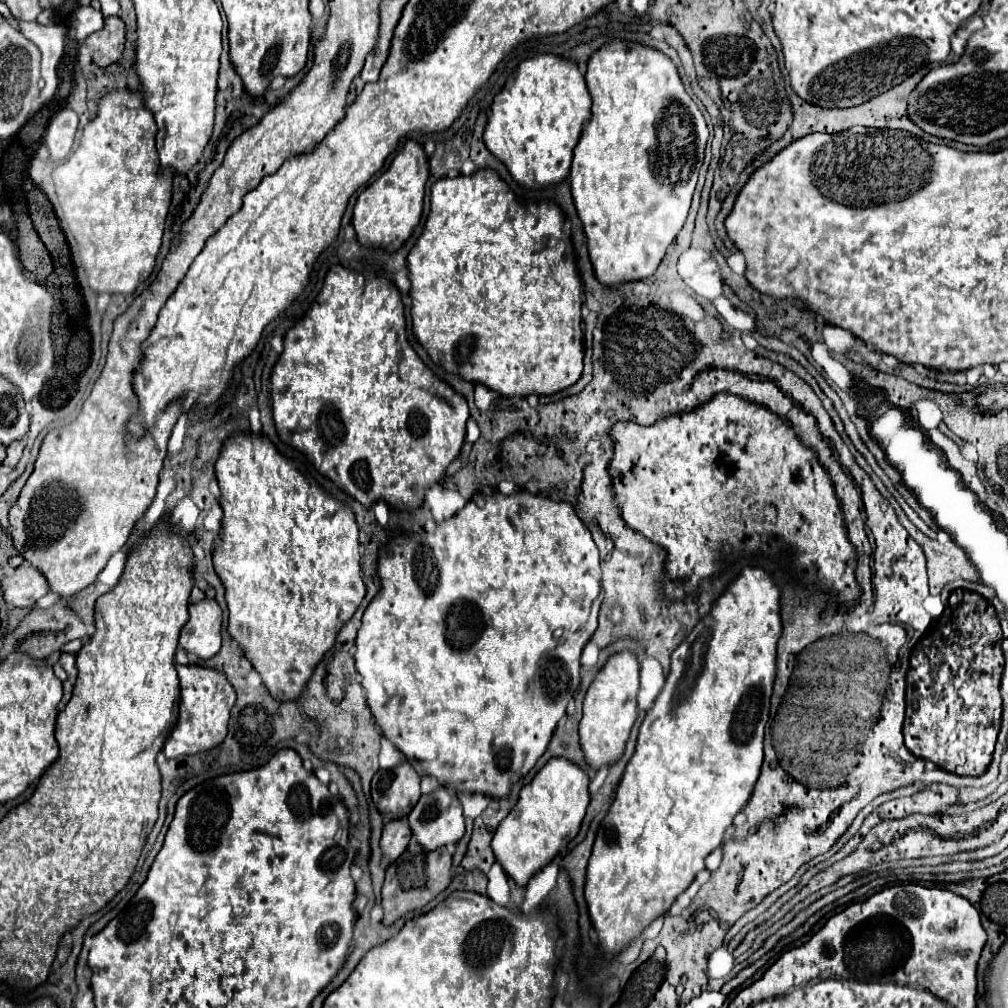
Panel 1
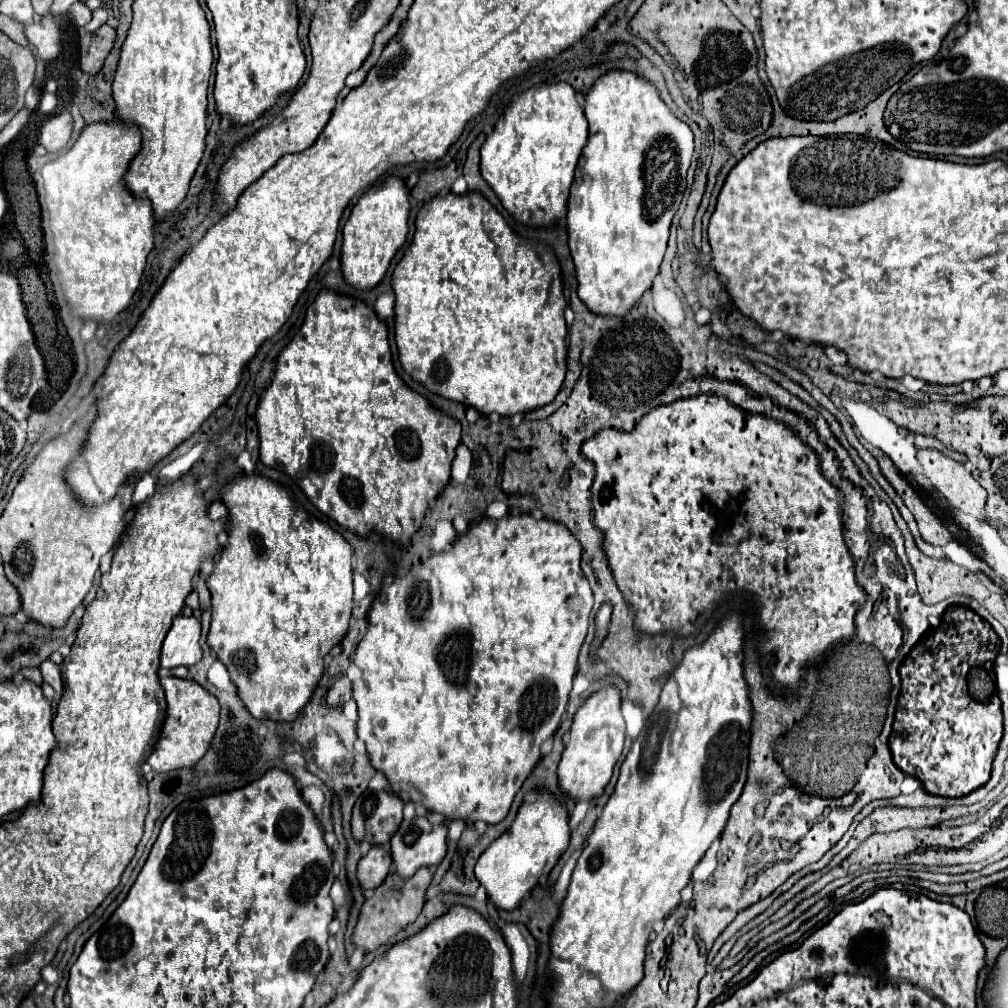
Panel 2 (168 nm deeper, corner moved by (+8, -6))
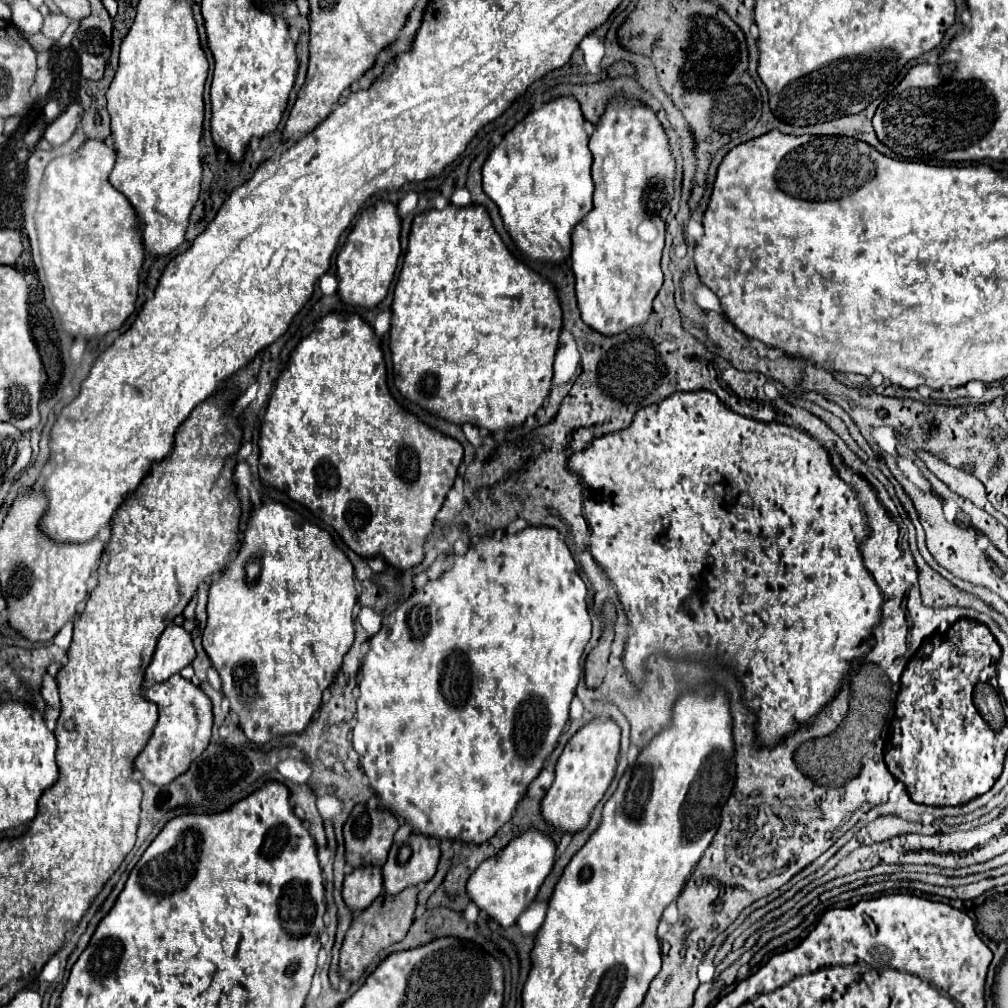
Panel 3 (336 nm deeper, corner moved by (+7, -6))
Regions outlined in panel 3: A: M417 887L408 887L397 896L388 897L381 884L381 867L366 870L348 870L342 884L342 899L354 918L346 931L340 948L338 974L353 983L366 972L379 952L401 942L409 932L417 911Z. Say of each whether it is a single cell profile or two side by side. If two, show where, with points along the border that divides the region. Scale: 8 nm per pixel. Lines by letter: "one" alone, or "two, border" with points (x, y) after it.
A: two, border (383, 892), (363, 910), (354, 914)

